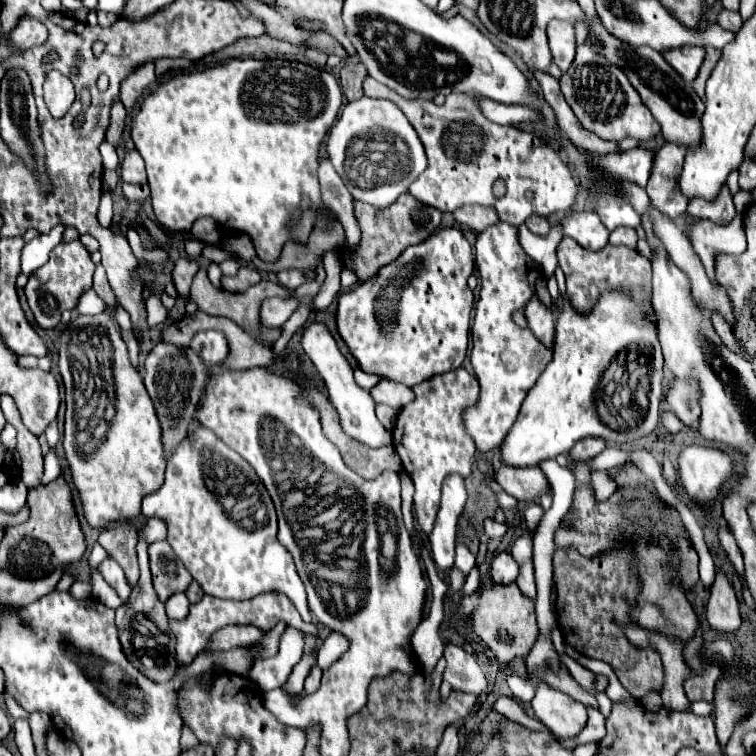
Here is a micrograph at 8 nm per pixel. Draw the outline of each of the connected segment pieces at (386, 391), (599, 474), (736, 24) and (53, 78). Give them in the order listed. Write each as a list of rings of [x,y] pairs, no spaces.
[[[379,381],[371,389],[371,397],[375,403],[383,403],[389,407],[405,407],[415,399],[413,391],[409,387],[403,387],[401,383],[391,383],[391,381]]]
[[[591,471],[591,485],[595,489],[595,497],[609,499],[609,493],[617,489],[617,485],[607,477],[605,471]]]
[[[721,9],[717,23],[719,23],[721,27],[725,27],[727,31],[733,31],[733,33],[737,33],[737,31],[741,29],[741,25],[743,25],[741,15],[739,15],[737,11],[727,11],[727,9]]]
[[[51,70],[47,73],[45,83],[43,83],[43,97],[45,97],[47,109],[51,111],[51,115],[61,119],[75,101],[73,83],[61,71]]]

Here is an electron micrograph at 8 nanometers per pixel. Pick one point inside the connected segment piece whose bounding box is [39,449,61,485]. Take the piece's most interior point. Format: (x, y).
(52, 469)

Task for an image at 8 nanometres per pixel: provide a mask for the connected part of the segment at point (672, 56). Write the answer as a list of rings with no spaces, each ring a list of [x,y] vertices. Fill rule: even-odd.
[[[685,45],[685,47],[663,51],[663,57],[683,77],[683,81],[691,83],[699,73],[699,67],[705,57],[705,49],[697,45]]]

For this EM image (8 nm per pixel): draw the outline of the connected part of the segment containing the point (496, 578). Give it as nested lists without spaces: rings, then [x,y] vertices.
[[[499,553],[493,557],[493,563],[491,563],[491,581],[493,583],[513,583],[517,579],[517,573],[519,573],[519,567],[515,563],[515,559],[509,555],[509,553]]]

